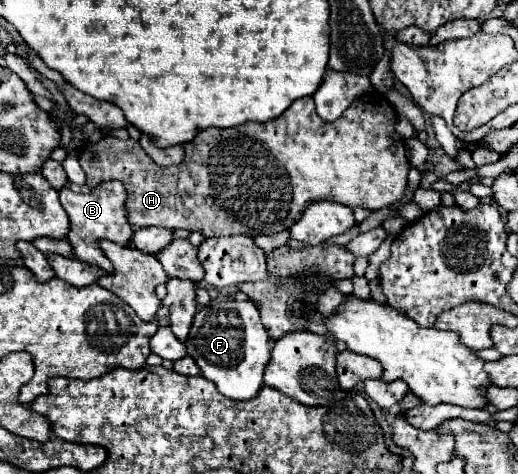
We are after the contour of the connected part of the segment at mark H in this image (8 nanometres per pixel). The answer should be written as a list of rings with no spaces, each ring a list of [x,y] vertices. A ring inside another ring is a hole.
[[[365,93],[363,97],[355,99],[347,109],[345,113],[333,121],[333,123],[325,123],[317,113],[315,113],[315,103],[311,97],[303,97],[299,101],[295,101],[283,115],[279,115],[277,119],[271,119],[267,123],[243,123],[243,125],[237,125],[237,127],[229,127],[229,129],[203,129],[193,141],[185,143],[185,159],[181,165],[173,165],[173,167],[157,167],[153,163],[153,159],[143,151],[143,147],[133,141],[133,139],[127,139],[127,141],[121,141],[117,137],[103,137],[99,139],[97,143],[93,145],[87,145],[85,151],[79,155],[79,163],[87,175],[87,185],[91,187],[97,187],[105,181],[111,181],[111,179],[117,179],[125,185],[127,189],[127,209],[129,209],[129,223],[137,229],[141,227],[169,227],[169,229],[189,229],[189,231],[199,231],[203,233],[205,237],[221,237],[221,235],[249,235],[249,237],[257,237],[257,235],[273,235],[273,233],[279,233],[279,231],[285,231],[285,229],[291,229],[291,225],[295,221],[299,221],[299,217],[303,215],[303,211],[307,209],[309,203],[313,201],[335,201],[335,203],[341,203],[341,205],[347,205],[347,207],[363,207],[363,209],[369,209],[369,211],[377,211],[377,209],[383,209],[383,207],[389,207],[393,203],[397,203],[403,195],[405,195],[405,189],[407,189],[407,173],[409,173],[409,159],[405,155],[405,145],[403,145],[403,139],[397,135],[395,131],[395,123],[397,123],[397,115],[395,115],[395,109],[391,111],[389,107],[391,103],[387,101],[387,97],[383,97],[381,93]]]

